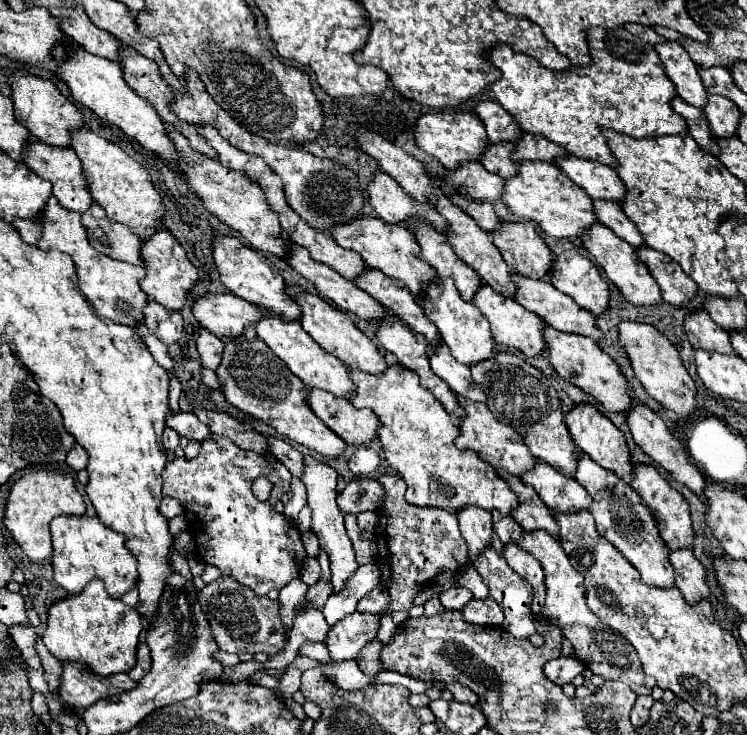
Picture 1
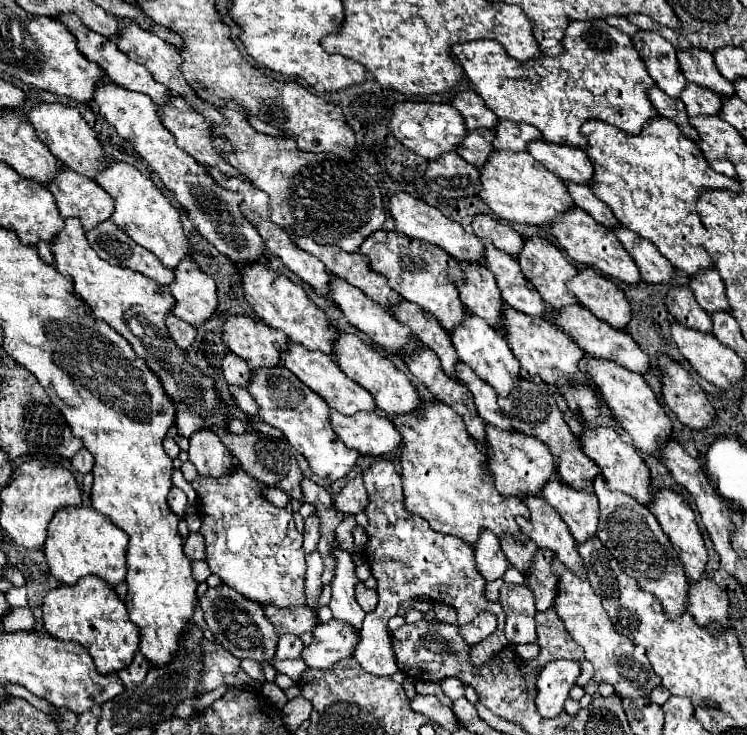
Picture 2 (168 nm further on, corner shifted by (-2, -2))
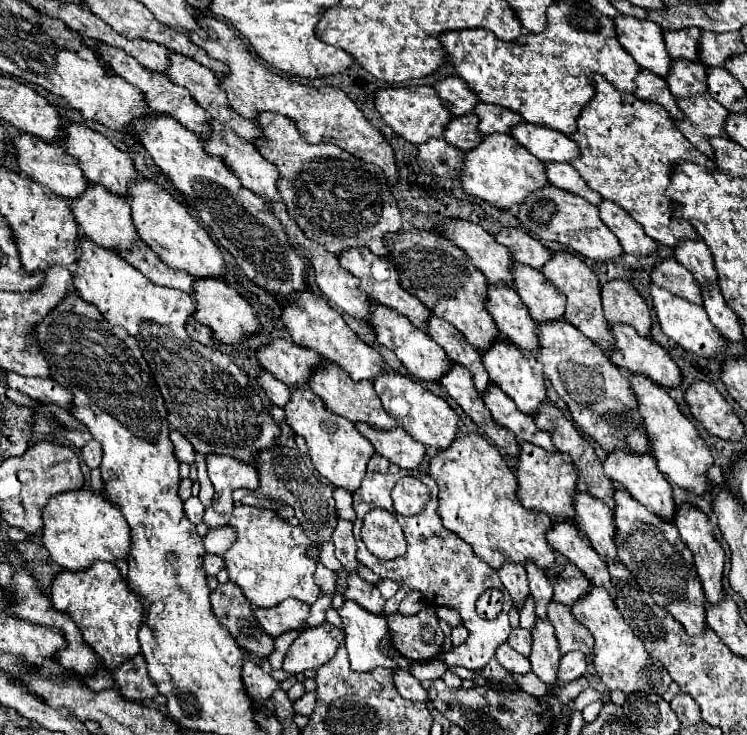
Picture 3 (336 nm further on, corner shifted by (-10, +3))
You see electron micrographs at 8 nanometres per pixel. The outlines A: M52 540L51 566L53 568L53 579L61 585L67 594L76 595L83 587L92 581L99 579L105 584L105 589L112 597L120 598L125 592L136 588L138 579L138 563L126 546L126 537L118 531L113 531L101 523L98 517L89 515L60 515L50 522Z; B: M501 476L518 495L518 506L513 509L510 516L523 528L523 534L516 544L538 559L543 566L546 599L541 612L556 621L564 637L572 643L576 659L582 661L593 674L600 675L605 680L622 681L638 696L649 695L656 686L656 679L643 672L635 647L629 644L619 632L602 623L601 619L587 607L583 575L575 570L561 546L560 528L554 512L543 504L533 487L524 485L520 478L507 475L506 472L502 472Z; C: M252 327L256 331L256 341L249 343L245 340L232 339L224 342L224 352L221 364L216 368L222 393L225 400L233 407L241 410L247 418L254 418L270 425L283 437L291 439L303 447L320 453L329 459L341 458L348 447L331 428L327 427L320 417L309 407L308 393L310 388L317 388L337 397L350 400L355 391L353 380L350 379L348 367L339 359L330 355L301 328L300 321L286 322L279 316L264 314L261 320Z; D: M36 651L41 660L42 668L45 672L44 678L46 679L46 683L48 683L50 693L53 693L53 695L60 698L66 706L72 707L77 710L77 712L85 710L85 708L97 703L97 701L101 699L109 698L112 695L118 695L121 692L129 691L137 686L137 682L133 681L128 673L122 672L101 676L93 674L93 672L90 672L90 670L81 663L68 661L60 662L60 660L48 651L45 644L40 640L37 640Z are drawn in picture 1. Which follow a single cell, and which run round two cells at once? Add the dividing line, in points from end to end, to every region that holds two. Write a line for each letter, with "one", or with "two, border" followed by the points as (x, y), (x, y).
A: one
B: two, border (523, 532), (541, 528), (559, 540)
C: two, border (258, 339), (260, 338), (309, 388)
D: two, border (61, 662), (59, 679), (58, 696)

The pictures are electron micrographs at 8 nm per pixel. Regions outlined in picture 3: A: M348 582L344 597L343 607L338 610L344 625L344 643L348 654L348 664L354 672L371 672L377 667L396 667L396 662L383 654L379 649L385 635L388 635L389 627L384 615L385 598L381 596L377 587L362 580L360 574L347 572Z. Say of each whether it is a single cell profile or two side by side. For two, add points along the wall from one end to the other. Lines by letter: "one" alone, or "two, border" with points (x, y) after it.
A: two, border (346, 599), (353, 599), (372, 614), (384, 616)

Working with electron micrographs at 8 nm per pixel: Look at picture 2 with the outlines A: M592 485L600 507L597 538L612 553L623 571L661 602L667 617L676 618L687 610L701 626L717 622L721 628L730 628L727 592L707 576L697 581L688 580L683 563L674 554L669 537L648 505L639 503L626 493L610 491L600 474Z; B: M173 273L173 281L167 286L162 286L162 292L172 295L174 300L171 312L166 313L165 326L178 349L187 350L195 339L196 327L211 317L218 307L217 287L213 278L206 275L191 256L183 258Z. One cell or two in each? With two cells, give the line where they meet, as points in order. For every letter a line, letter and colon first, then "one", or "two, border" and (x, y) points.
A: two, border (688, 580), (686, 595), (686, 609)
B: two, border (171, 312), (183, 320), (195, 327)

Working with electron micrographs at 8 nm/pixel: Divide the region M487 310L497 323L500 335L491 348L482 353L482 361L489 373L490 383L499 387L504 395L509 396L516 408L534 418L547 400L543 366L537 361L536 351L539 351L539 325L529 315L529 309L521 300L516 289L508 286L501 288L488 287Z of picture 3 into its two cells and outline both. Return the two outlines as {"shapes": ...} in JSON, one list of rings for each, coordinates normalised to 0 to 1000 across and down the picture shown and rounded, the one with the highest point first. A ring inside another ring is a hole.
{"shapes":[[[[680,389],[671,392],[653,390],[651,419],[665,439],[672,459],[679,460],[679,463],[684,464],[684,468],[689,468],[689,471],[703,478],[715,480],[722,478],[722,442],[708,429],[708,420],[703,416],[695,400],[692,400],[691,393]]],[[[668,459],[657,473],[645,480],[645,491],[655,507],[656,521],[668,527],[675,537],[681,539],[691,550],[691,555],[715,569],[724,558],[727,548],[732,544],[732,531],[730,531],[730,517],[727,498],[719,491],[718,480],[703,478],[684,468],[676,459]]]]}

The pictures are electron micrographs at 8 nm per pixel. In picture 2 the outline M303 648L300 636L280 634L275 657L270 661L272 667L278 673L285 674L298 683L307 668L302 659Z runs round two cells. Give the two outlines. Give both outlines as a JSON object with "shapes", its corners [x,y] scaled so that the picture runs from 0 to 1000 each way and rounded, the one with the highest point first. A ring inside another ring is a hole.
{"shapes":[[[[375,863],[368,895],[376,897],[403,897],[406,887],[406,876],[402,865],[392,863]]],[[[367,894],[367,897],[361,899],[361,902],[372,916],[384,918],[398,929],[400,924],[403,924],[403,918],[406,917],[406,913],[408,913],[408,910],[411,909],[410,907],[411,903],[404,895],[399,898],[398,897],[371,898],[371,895]]]]}

